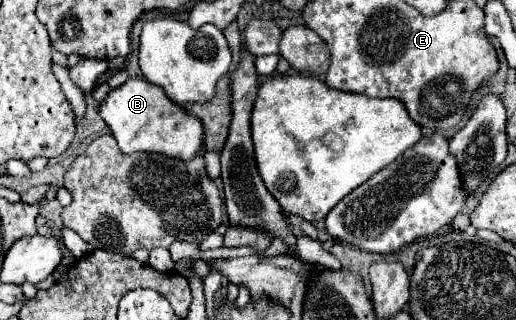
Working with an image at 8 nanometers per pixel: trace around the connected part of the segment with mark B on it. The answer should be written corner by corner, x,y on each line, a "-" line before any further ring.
128,78
122,86
110,90
110,94
100,102
98,112
124,154
144,150
190,160
202,148
202,122
196,116
186,114
182,106
174,104
162,92
162,88
150,84
144,78

